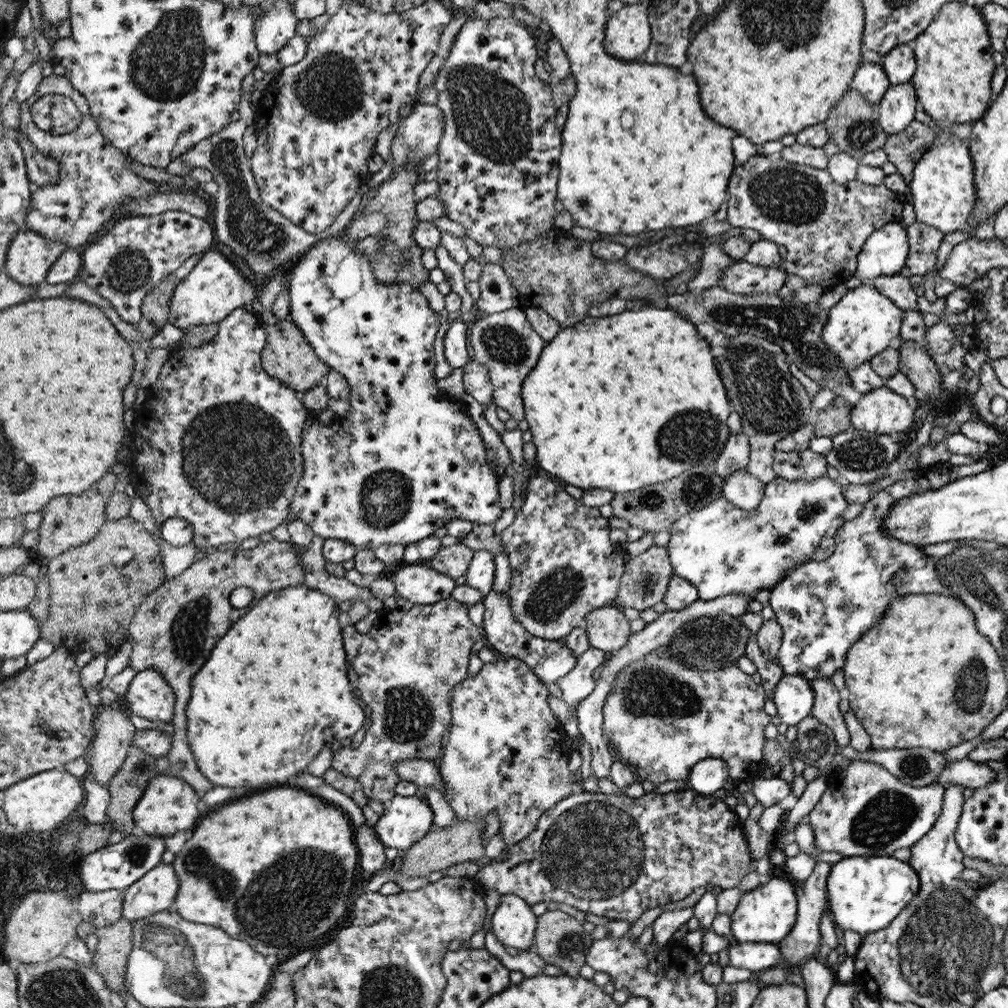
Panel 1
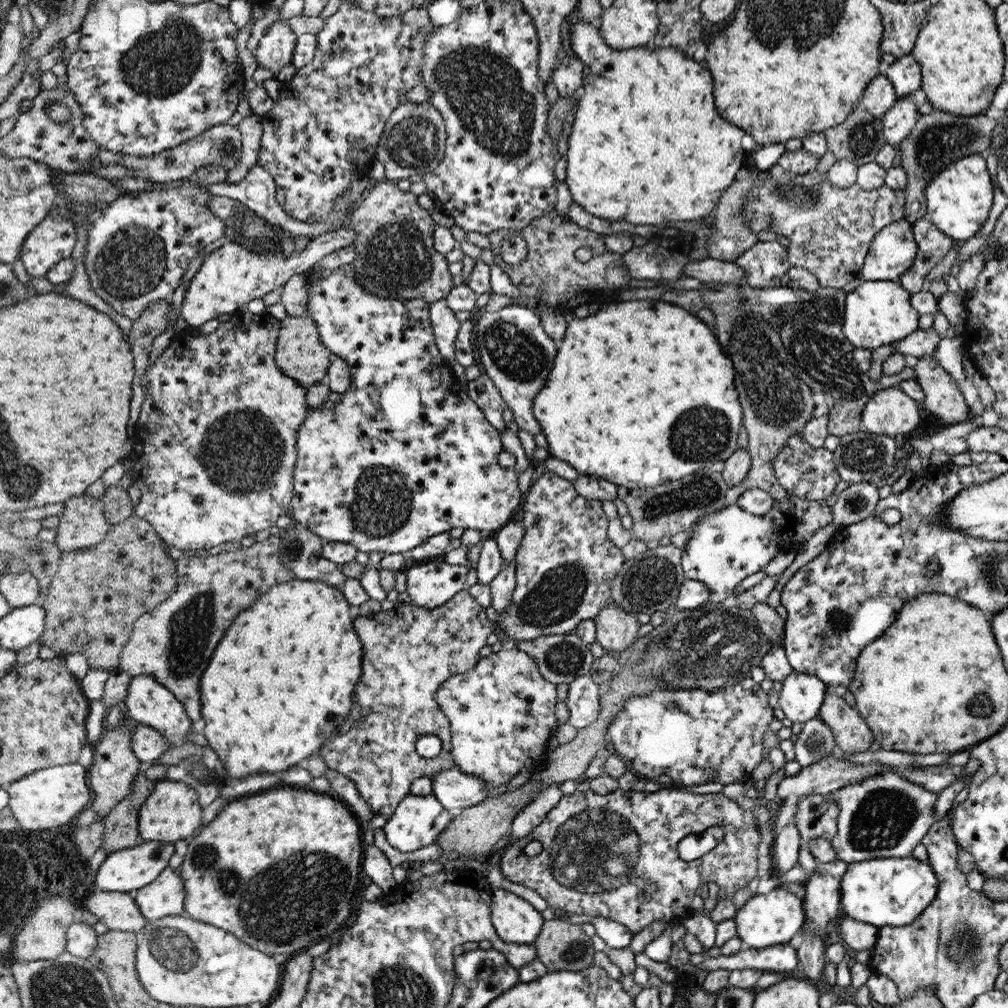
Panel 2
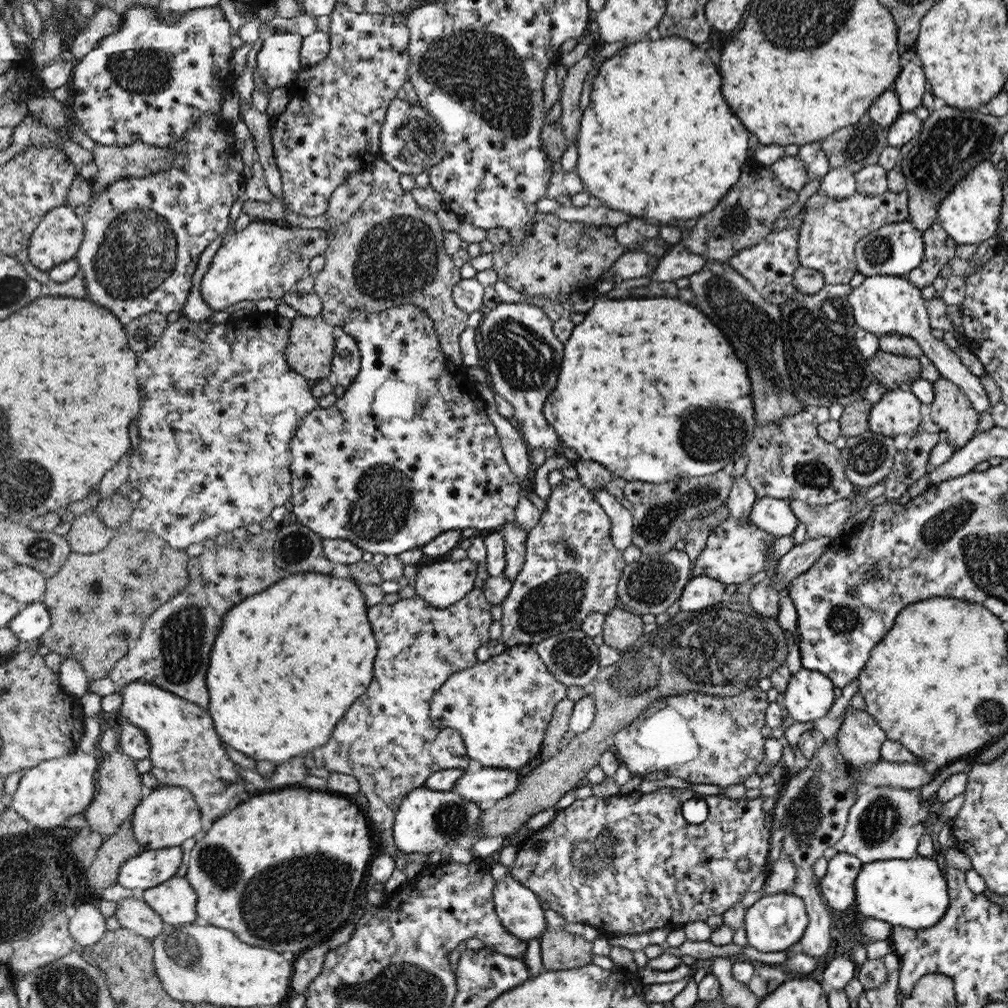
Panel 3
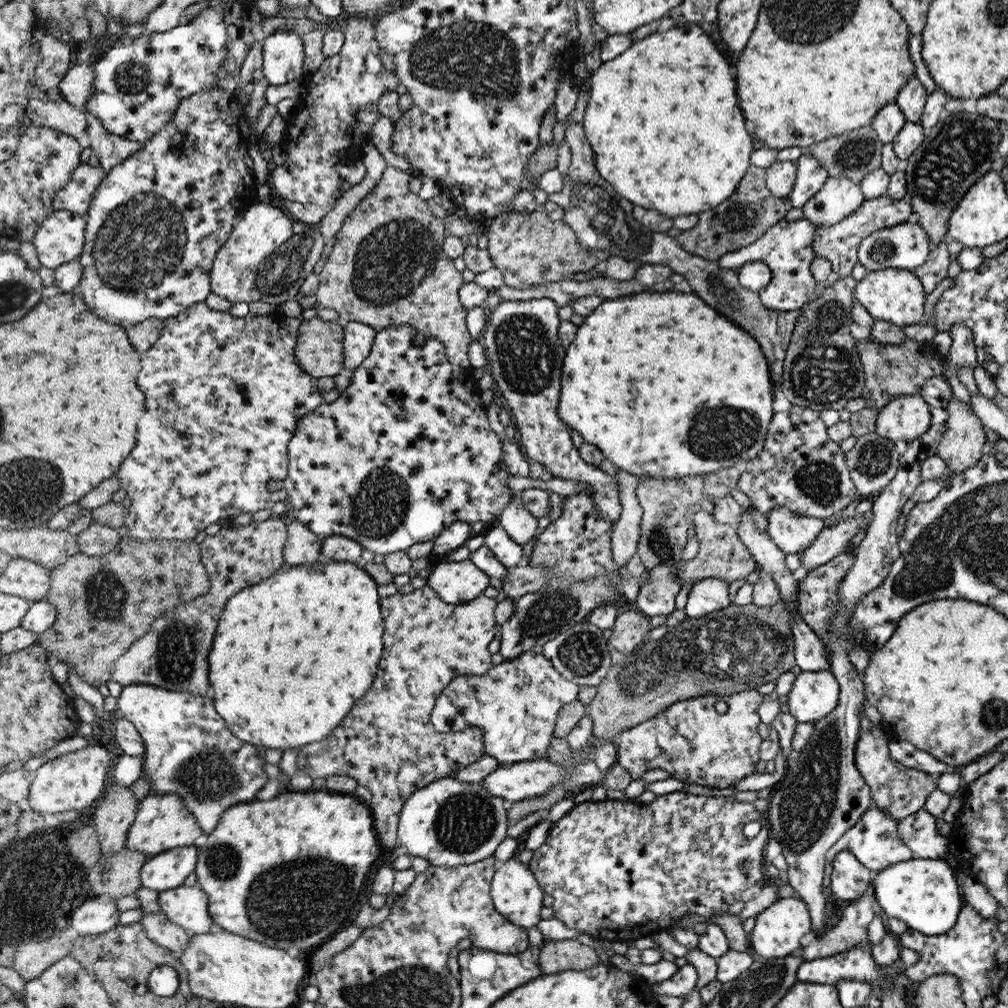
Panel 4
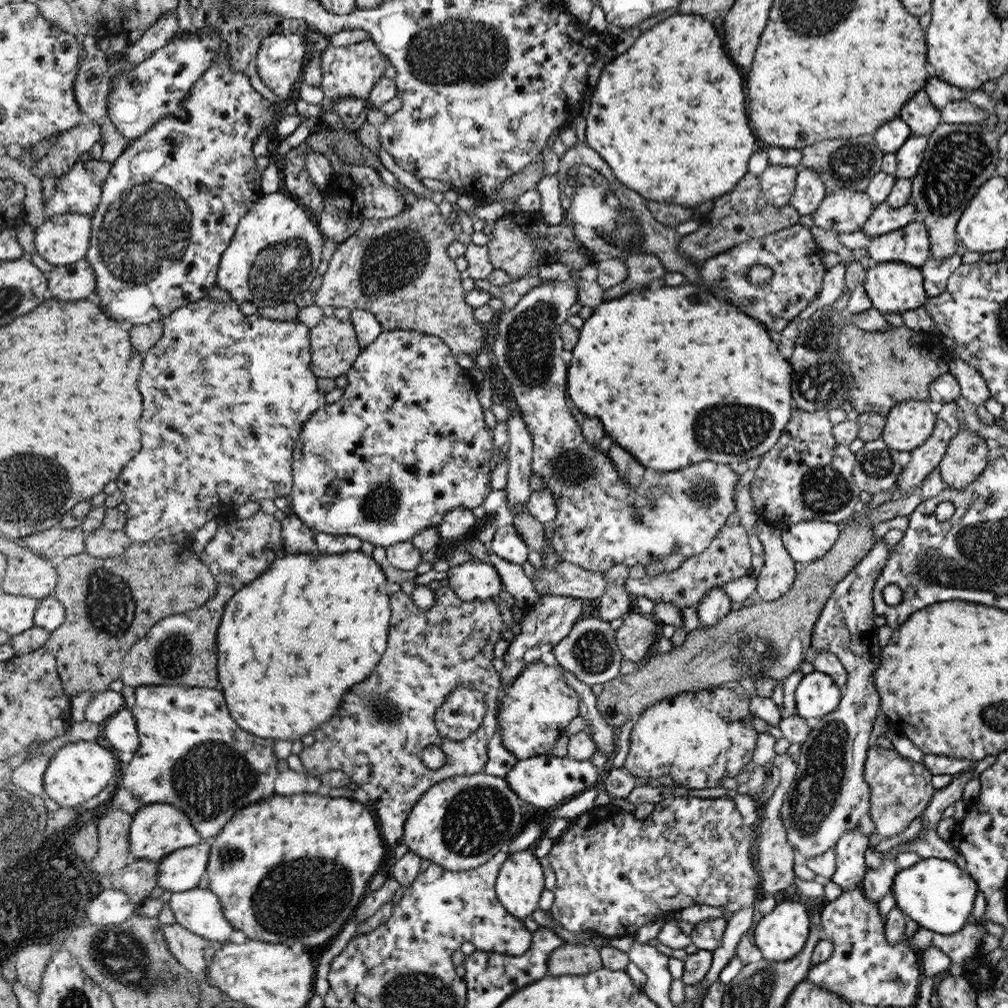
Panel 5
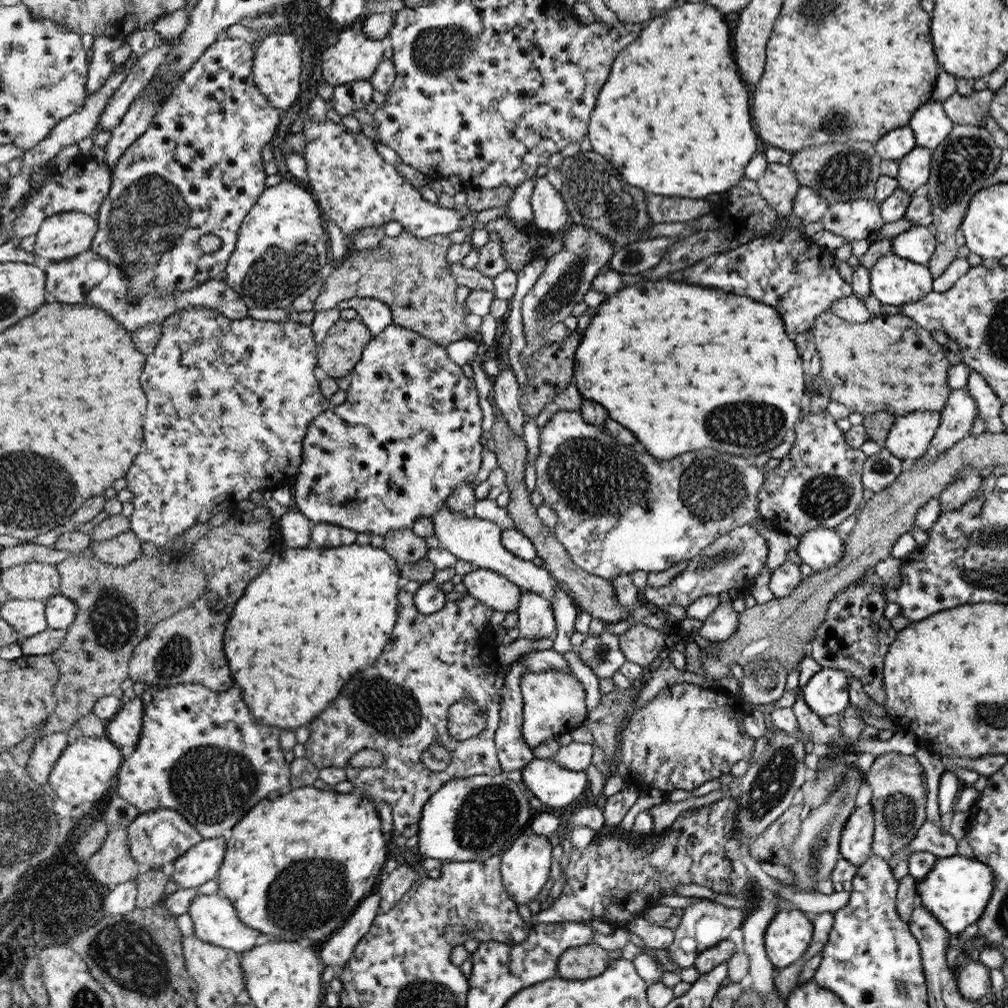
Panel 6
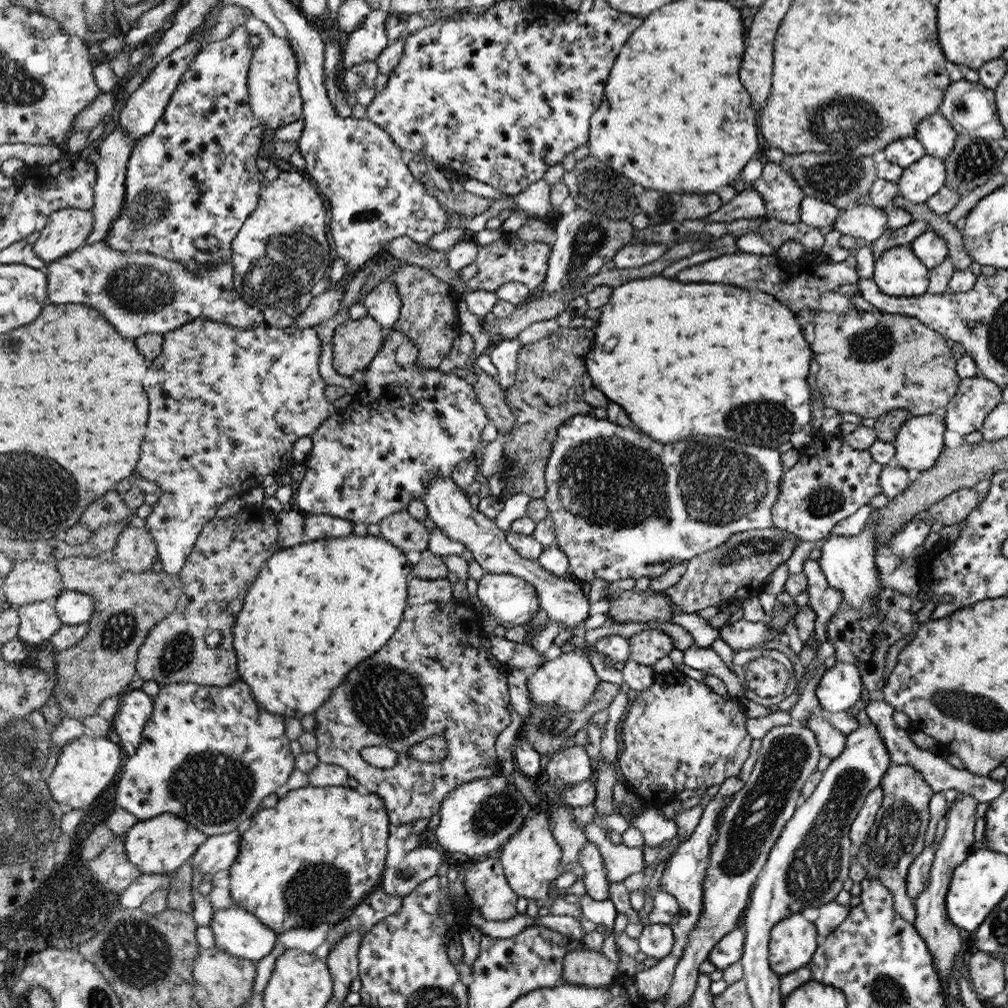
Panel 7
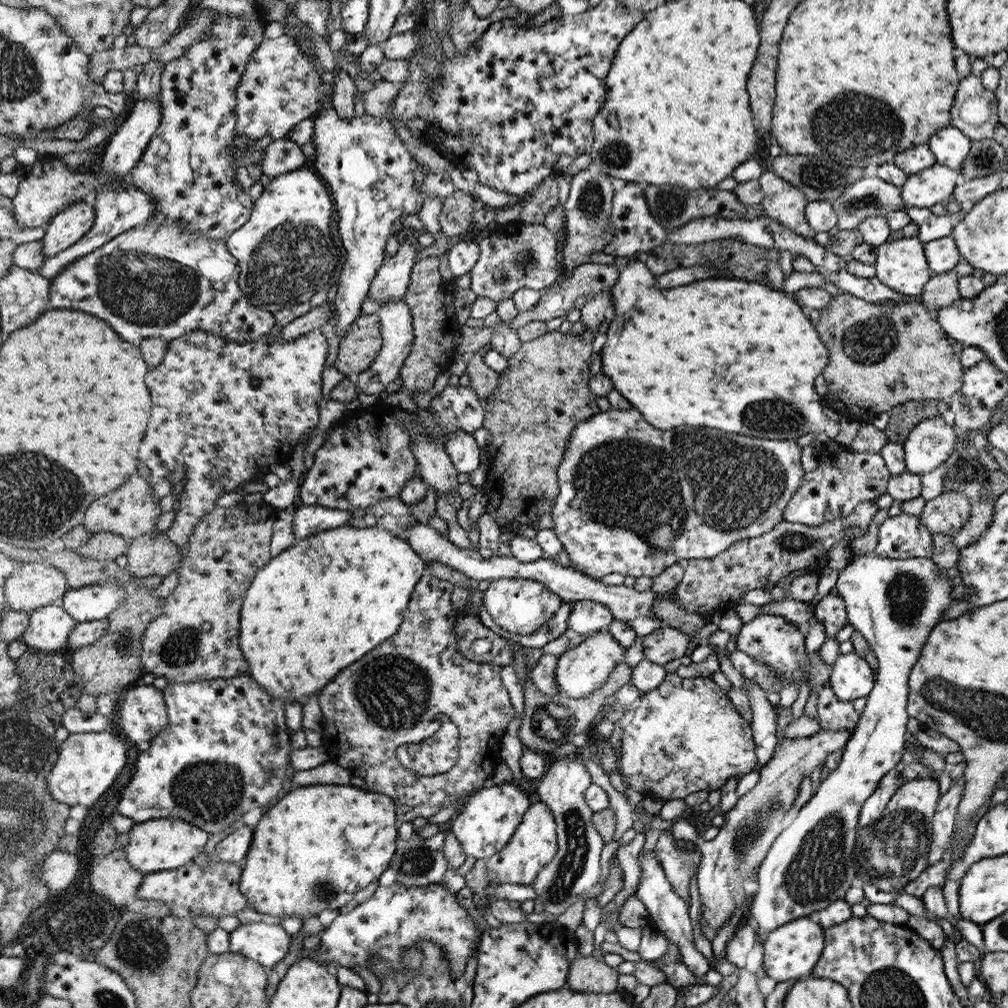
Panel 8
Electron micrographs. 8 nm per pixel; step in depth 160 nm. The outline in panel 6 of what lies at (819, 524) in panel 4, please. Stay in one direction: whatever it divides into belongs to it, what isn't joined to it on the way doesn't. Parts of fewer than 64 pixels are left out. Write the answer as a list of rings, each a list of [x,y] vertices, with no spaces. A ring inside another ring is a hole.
[[[818,528],[802,534],[796,549],[801,562],[811,566],[813,571],[830,568],[845,556],[846,542],[834,529]]]

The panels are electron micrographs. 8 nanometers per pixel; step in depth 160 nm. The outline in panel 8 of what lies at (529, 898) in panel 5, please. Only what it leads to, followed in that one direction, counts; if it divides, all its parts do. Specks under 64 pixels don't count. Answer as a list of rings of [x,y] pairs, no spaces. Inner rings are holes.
[[[536,799],[525,813],[524,820],[517,826],[517,832],[513,834],[506,849],[486,860],[488,882],[532,886],[538,874],[557,856],[558,849],[556,818],[549,806]]]

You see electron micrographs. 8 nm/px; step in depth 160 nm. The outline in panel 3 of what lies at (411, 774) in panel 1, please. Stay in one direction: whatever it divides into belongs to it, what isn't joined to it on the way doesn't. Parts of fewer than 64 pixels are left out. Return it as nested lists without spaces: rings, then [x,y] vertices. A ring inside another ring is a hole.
[[[482,767],[477,772],[466,769],[454,783],[453,791],[461,794],[464,800],[480,804],[486,800],[500,800],[511,795],[522,778],[519,770]]]

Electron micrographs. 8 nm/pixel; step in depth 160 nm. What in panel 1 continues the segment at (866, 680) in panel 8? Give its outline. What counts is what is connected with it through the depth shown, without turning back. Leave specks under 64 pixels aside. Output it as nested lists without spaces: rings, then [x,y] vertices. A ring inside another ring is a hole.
[[[784,675],[770,692],[782,724],[798,725],[812,714],[816,693],[802,675]]]

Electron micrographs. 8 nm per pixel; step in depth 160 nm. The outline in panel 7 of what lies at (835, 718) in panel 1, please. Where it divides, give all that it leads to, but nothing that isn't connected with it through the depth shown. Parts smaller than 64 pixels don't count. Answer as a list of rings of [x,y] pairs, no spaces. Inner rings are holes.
[[[907,764],[890,765],[880,785],[884,790],[881,808],[878,809],[873,828],[869,830],[863,845],[858,846],[852,854],[852,859],[860,862],[866,875],[876,878],[893,892],[897,914],[913,924],[917,909],[909,896],[909,870],[924,850],[924,837],[930,820],[928,804],[934,790],[921,771]]]

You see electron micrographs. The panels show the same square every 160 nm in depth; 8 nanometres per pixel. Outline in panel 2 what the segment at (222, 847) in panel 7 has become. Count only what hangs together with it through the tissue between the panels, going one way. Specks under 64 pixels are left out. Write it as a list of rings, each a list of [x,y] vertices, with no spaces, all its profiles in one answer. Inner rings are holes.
[[[143,841],[138,846],[113,852],[105,859],[98,871],[95,881],[97,889],[108,892],[135,893],[152,885],[169,868],[169,860],[174,854],[174,849],[171,842]]]

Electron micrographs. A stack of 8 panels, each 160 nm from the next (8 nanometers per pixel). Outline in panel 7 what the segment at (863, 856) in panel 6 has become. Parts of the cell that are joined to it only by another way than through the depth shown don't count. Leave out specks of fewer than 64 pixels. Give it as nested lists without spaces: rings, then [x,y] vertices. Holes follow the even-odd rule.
[[[881,785],[865,798],[865,802],[861,806],[861,812],[857,814],[857,818],[852,824],[851,854],[854,854],[858,846],[862,846],[863,842],[866,840],[869,830],[873,828],[878,809],[881,808],[881,802],[883,800],[884,790],[882,790]]]

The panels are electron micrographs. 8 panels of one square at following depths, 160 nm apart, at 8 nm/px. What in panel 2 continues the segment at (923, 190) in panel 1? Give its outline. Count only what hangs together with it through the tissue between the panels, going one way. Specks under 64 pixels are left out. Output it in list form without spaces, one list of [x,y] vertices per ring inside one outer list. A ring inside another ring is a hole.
[[[978,154],[959,158],[942,169],[930,182],[925,194],[928,219],[953,240],[968,240],[986,220],[992,206],[992,196],[994,192],[984,158],[980,158]]]

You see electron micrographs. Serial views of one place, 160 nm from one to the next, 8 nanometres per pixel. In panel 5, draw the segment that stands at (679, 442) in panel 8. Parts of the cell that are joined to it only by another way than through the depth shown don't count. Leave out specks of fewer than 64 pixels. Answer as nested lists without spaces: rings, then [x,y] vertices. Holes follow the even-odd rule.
[[[577,273],[571,274],[571,279],[569,281],[558,281],[558,279],[556,279],[556,281],[548,280],[543,282],[540,286],[537,286],[537,288],[530,290],[530,292],[522,296],[516,305],[508,312],[503,310],[500,313],[500,318],[497,323],[498,335],[495,336],[494,344],[487,347],[491,353],[493,362],[500,368],[500,372],[504,374],[506,382],[511,385],[510,392],[512,392],[512,396],[516,399],[516,404],[520,407],[519,412],[520,415],[522,415],[522,421],[526,422],[528,433],[530,433],[530,436],[533,438],[533,474],[539,474],[543,478],[544,488],[552,493],[556,501],[557,515],[556,519],[552,522],[554,523],[552,546],[561,555],[562,560],[576,564],[576,566],[581,566],[583,569],[589,571],[600,571],[603,573],[614,565],[622,564],[630,568],[632,565],[650,564],[656,559],[668,557],[669,554],[672,553],[682,553],[686,559],[704,553],[705,550],[709,548],[709,544],[712,540],[714,540],[717,534],[728,524],[728,518],[730,518],[730,514],[734,511],[735,507],[734,499],[732,499],[734,496],[734,487],[740,476],[736,475],[734,466],[703,461],[694,465],[689,465],[686,469],[663,473],[658,485],[652,487],[652,489],[660,489],[661,496],[659,496],[657,500],[653,500],[646,498],[645,493],[639,495],[633,490],[633,488],[629,486],[628,479],[624,479],[624,475],[621,475],[620,471],[618,471],[617,464],[614,464],[613,458],[611,458],[608,453],[603,453],[599,447],[594,447],[593,444],[589,443],[588,439],[585,438],[584,432],[580,432],[580,424],[574,420],[574,416],[570,414],[570,408],[566,406],[566,364],[564,364],[564,360],[562,360],[563,338],[560,338],[560,326],[562,326],[564,322],[566,322],[566,318],[568,318],[568,308],[570,308],[572,304],[576,304],[576,290],[574,290],[574,286],[577,285],[579,280],[580,277]]]

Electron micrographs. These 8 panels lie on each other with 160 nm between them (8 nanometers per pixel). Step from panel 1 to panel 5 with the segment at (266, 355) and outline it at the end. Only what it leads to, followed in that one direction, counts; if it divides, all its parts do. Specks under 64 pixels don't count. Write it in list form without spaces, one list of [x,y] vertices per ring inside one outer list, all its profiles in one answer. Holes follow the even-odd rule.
[[[323,317],[318,325],[310,328],[310,330],[312,369],[322,378],[345,376],[362,352],[356,326],[350,320],[342,321],[336,317]]]

